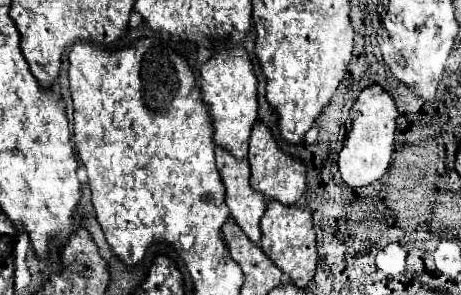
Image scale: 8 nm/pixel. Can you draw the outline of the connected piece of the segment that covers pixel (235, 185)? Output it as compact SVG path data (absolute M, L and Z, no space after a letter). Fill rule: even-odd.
M216 147L216 167L226 185L226 205L230 215L250 241L260 241L260 217L266 209L266 197L250 187L248 159L236 159L226 149Z

